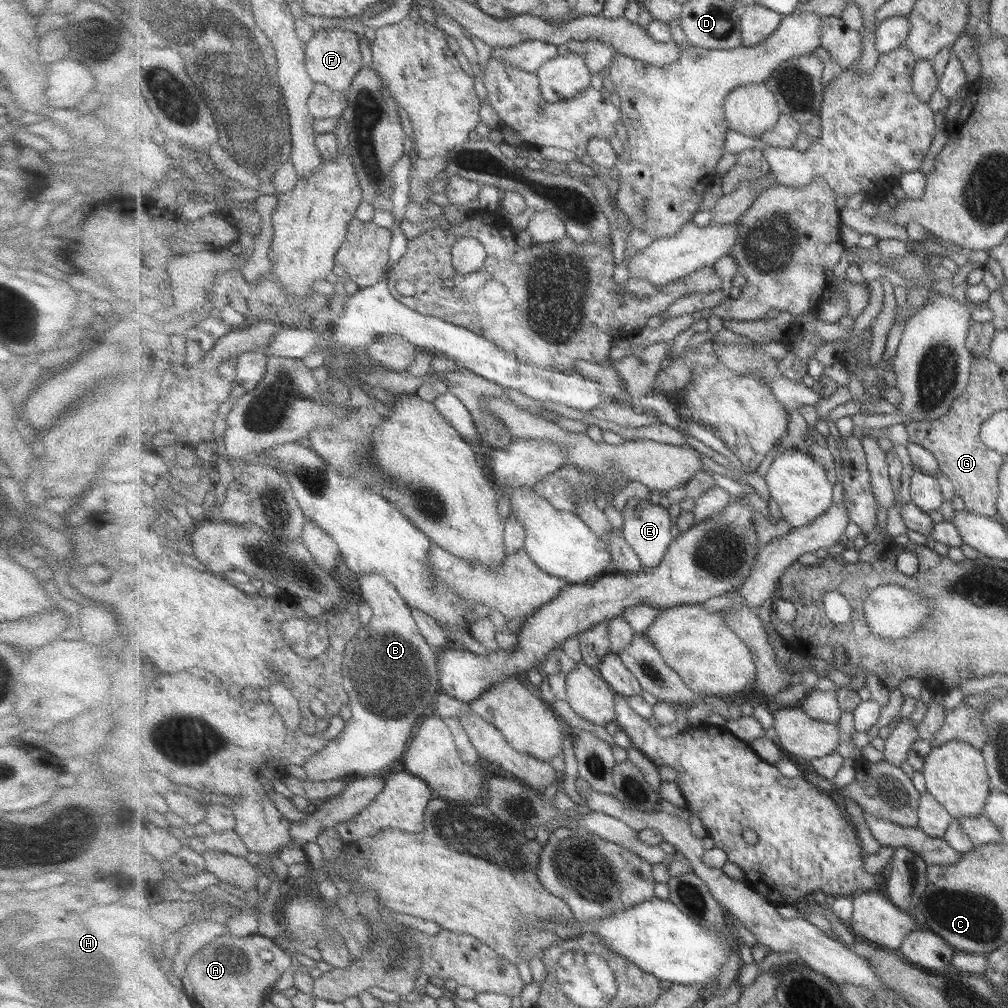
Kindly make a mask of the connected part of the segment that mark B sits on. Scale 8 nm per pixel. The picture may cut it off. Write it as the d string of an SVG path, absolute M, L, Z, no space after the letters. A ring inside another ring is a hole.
M366 574L358 577L359 590L364 602L371 608L372 617L365 628L357 634L346 650L344 688L350 699L352 717L345 722L344 729L337 737L330 739L328 746L315 754L303 767L307 781L328 781L331 779L353 778L375 775L379 770L389 768L413 740L413 732L418 732L417 722L425 714L441 690L435 647L426 641L418 623L414 619L413 609L406 599L398 593L395 585L383 575Z

